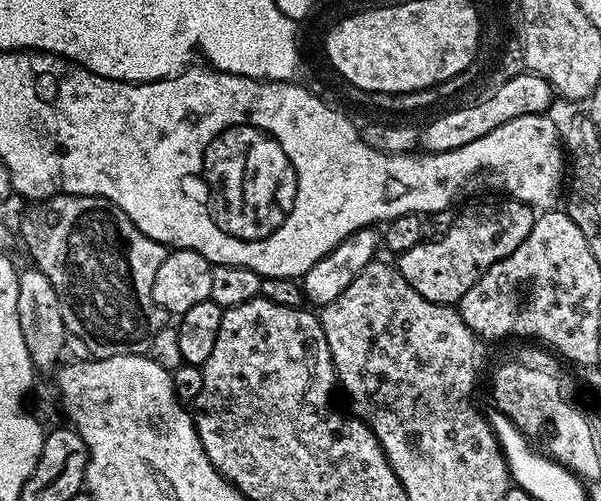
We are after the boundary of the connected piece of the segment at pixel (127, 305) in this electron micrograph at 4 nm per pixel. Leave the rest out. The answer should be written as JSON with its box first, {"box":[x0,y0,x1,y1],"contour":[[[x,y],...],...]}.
{"box":[19,194,167,358],"contour":[[[54,194],[52,198],[42,198],[26,206],[29,207],[26,208],[25,215],[21,218],[19,238],[20,241],[21,238],[25,241],[25,246],[29,249],[30,256],[33,257],[32,265],[36,269],[42,270],[47,276],[47,280],[51,280],[51,284],[55,288],[55,296],[59,296],[59,304],[63,308],[63,324],[66,331],[79,336],[79,340],[83,340],[83,344],[87,344],[93,358],[110,358],[120,354],[145,354],[149,337],[155,332],[159,332],[159,328],[166,325],[167,322],[165,310],[159,308],[159,304],[155,304],[155,296],[151,296],[151,284],[155,284],[155,272],[159,272],[159,264],[163,264],[165,259],[166,246],[161,242],[151,240],[151,236],[139,232],[139,228],[135,228],[135,224],[127,216],[127,212],[123,212],[118,206],[111,204],[107,198],[83,196],[82,194]]]}

